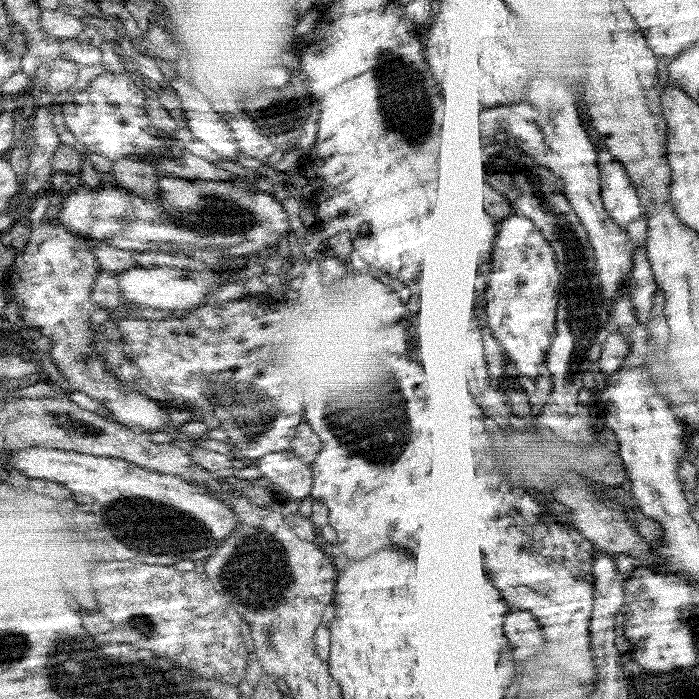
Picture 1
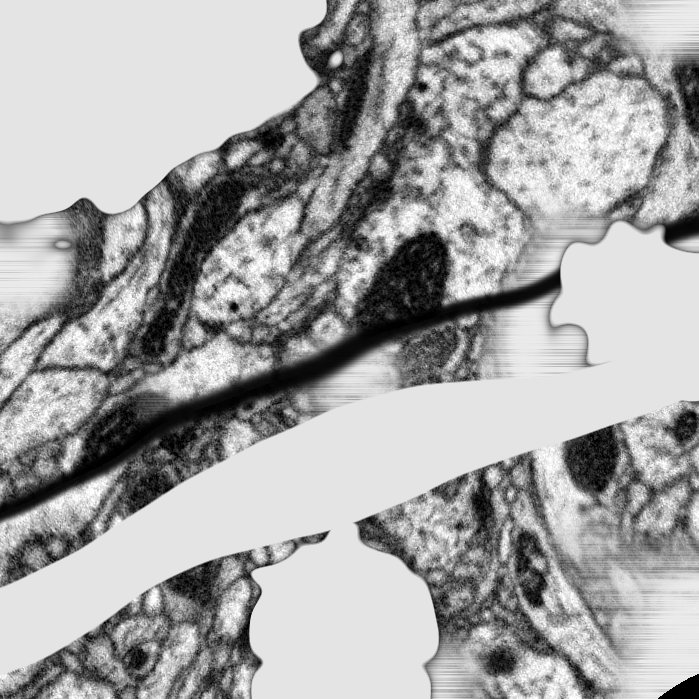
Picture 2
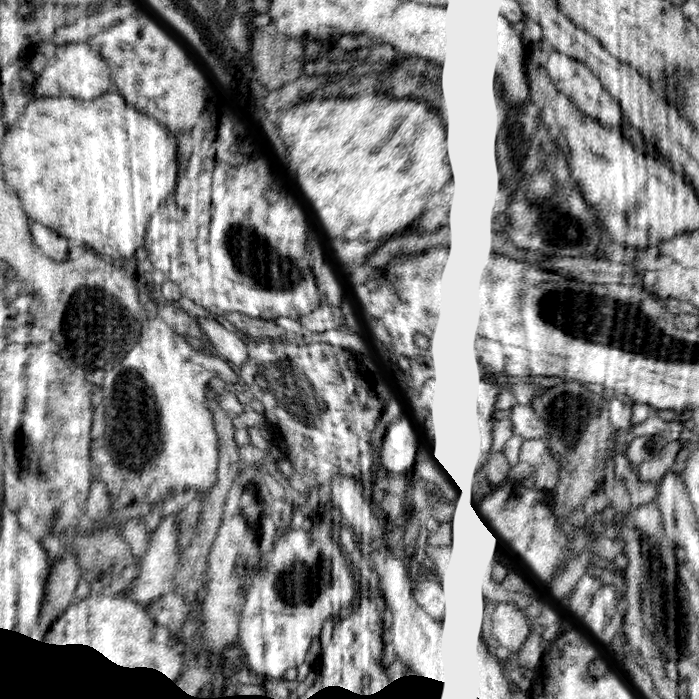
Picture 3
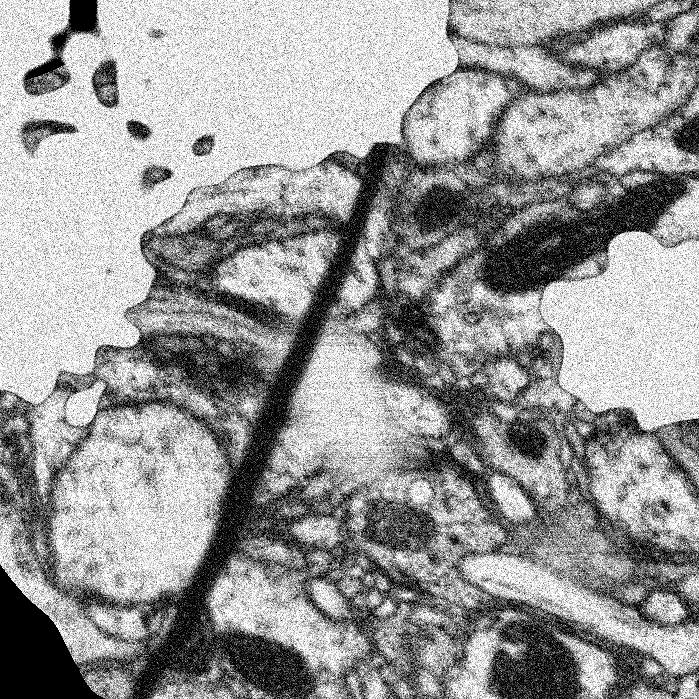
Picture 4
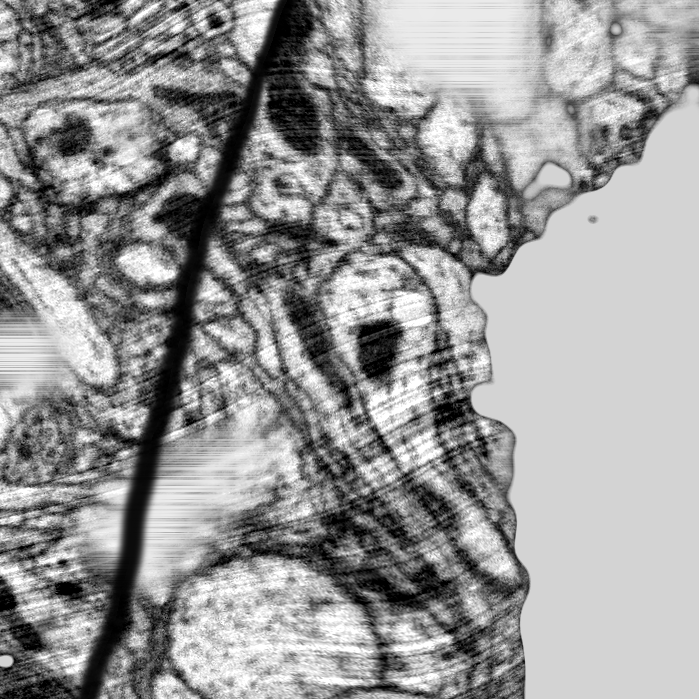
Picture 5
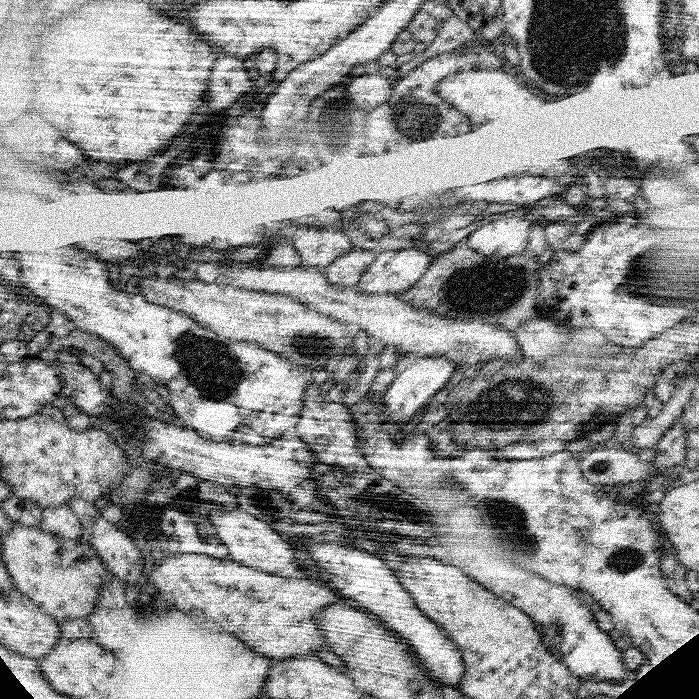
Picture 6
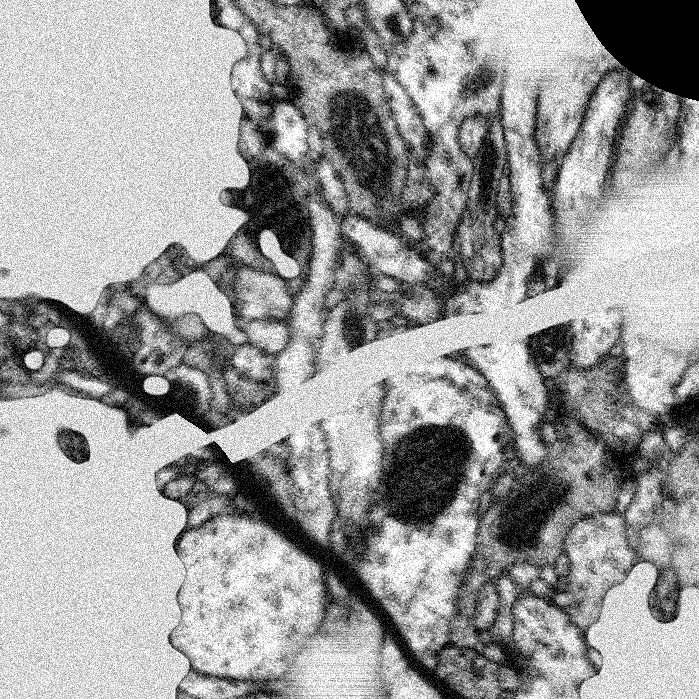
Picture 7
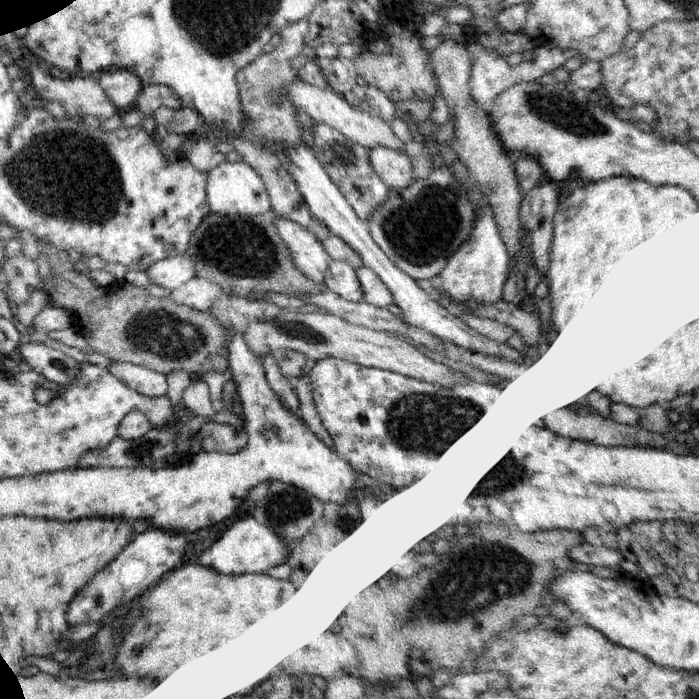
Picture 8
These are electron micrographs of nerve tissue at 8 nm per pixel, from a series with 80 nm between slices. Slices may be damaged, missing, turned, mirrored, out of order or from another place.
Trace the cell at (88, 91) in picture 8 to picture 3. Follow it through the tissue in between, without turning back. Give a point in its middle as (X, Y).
(509, 625)

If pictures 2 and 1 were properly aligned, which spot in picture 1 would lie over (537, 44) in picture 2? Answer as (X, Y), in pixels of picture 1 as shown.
(558, 639)

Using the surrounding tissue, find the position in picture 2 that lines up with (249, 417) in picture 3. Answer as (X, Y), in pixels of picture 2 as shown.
(502, 475)

